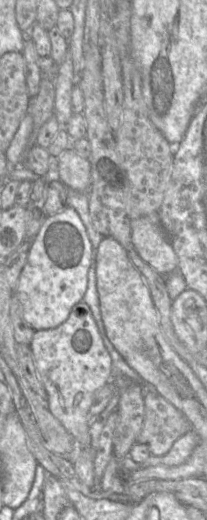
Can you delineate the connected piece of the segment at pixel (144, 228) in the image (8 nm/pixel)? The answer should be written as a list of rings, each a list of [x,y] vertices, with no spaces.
[[[157,213],[131,221],[131,239],[138,255],[160,275],[175,272],[178,258]]]

